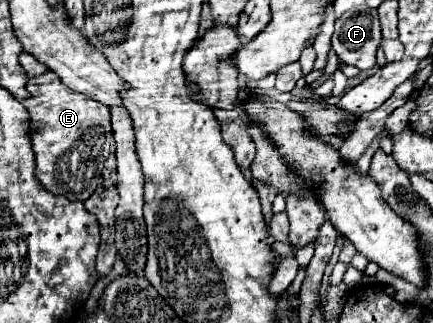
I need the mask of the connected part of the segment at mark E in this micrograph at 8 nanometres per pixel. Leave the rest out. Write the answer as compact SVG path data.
M47 71L41 77L33 77L27 81L25 85L29 97L23 99L21 103L25 105L25 109L31 115L31 145L33 145L33 153L35 153L35 177L41 183L43 189L47 189L53 195L63 195L69 201L85 201L89 199L89 195L97 189L99 179L101 179L101 171L103 165L109 157L111 151L111 143L113 143L113 131L111 131L111 123L109 123L109 109L83 95L77 93L73 89L69 89L67 85L61 83L61 79L57 79L57 75L53 75L53 71Z

